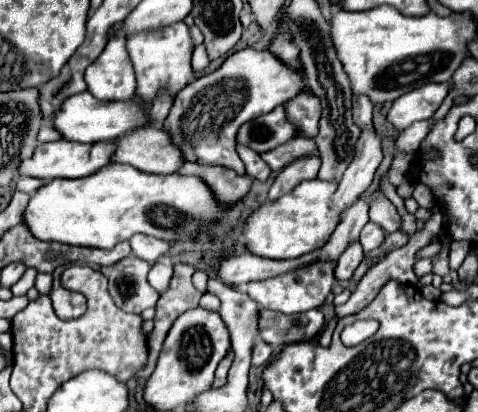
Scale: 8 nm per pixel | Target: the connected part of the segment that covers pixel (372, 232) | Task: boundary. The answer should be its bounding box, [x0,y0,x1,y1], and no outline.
[361,222,385,252]

